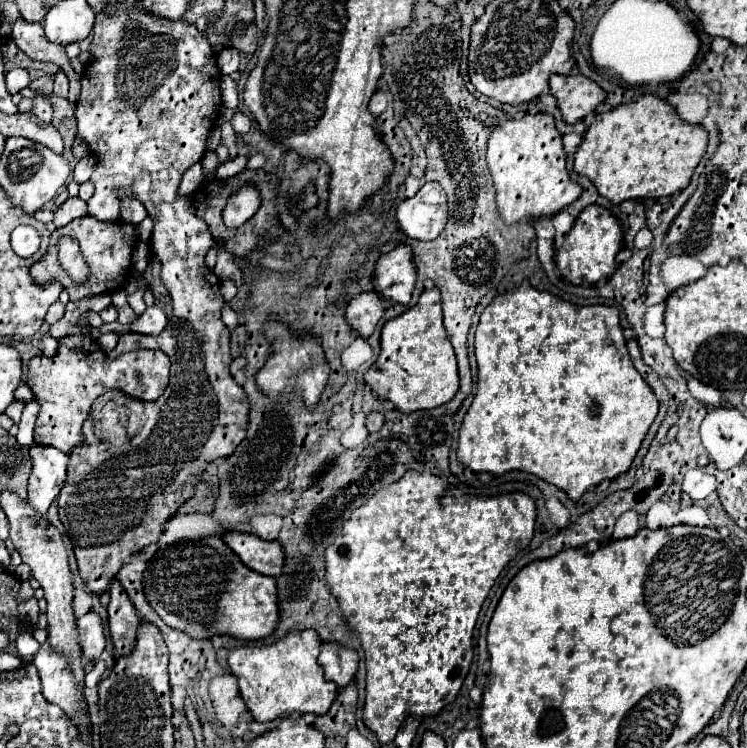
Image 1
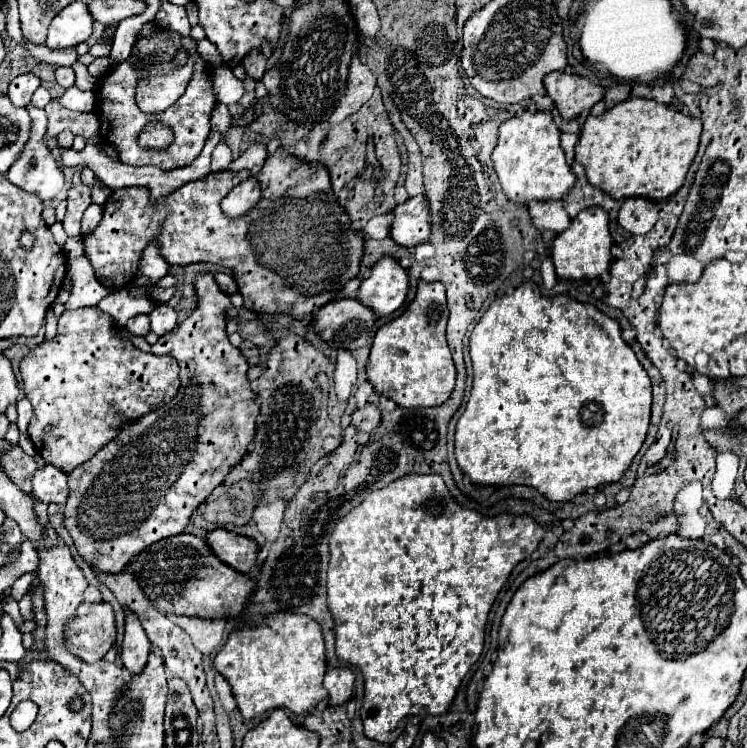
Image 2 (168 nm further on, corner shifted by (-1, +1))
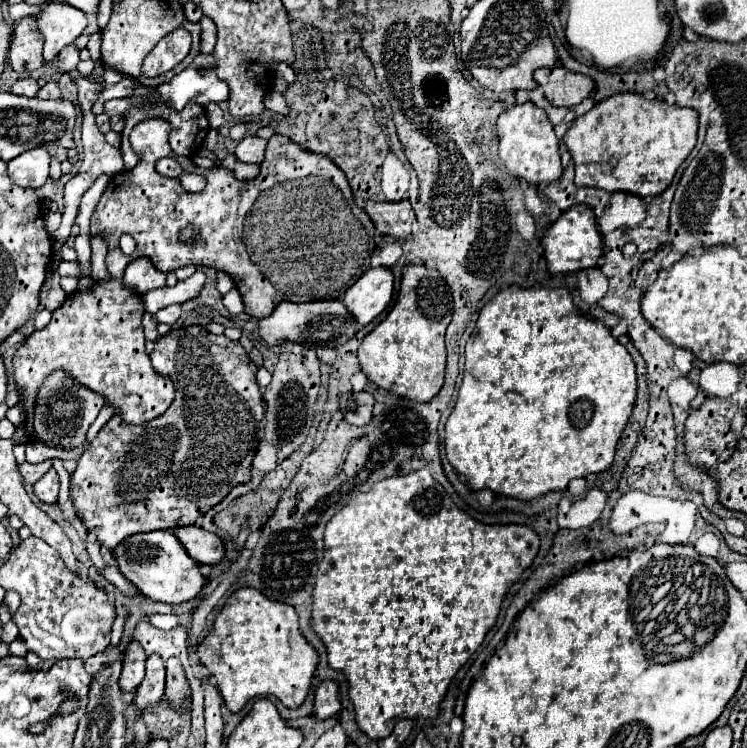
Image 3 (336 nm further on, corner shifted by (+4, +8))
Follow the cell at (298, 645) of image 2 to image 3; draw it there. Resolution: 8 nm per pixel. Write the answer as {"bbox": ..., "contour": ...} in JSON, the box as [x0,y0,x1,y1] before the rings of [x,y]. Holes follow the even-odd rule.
{"bbox":[197,587,319,713],"contour":[[[251,587],[237,589],[235,593],[231,593],[223,611],[215,619],[213,631],[199,645],[197,653],[201,663],[209,669],[209,673],[217,677],[217,685],[225,699],[225,705],[233,713],[241,711],[249,699],[267,697],[267,695],[277,697],[289,709],[297,709],[309,693],[311,681],[315,677],[317,661],[319,661],[319,653],[315,651],[315,647],[311,647],[311,643],[307,643],[307,639],[299,629],[297,611],[291,605],[283,605],[279,601],[267,599],[257,589]]]}

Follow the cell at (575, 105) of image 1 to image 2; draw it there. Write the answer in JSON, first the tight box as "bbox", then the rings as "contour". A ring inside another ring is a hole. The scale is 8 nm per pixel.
{"bbox":[544,72,604,120],"contour":[[[552,72],[544,78],[544,86],[564,120],[576,118],[582,110],[590,110],[604,98],[604,88],[600,84],[578,74]]]}

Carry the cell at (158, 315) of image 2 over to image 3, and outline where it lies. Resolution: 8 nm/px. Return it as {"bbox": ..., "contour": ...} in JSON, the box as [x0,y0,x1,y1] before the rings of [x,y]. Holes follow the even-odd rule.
{"bbox":[155,305,181,325],"contour":[[[167,305],[167,307],[163,307],[163,309],[159,309],[159,311],[155,313],[155,319],[157,319],[159,323],[173,325],[173,323],[179,319],[179,315],[181,315],[181,307],[179,307],[179,305]]]}

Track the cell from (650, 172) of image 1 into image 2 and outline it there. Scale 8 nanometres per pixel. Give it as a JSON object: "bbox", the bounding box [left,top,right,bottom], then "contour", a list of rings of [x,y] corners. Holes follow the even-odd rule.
{"bbox":[574,96,702,200],"contour":[[[630,96],[600,116],[592,116],[592,114],[588,116],[582,126],[580,140],[574,148],[574,152],[576,152],[576,160],[586,170],[588,182],[592,186],[600,188],[602,192],[610,194],[612,198],[622,200],[622,198],[630,198],[630,196],[642,196],[648,200],[664,200],[664,198],[672,196],[684,184],[686,172],[698,152],[700,134],[702,134],[700,118],[686,116],[680,110],[676,110],[674,106],[664,106],[656,100]]]}

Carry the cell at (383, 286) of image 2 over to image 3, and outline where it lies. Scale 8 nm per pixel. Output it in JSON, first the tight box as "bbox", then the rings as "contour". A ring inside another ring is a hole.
{"bbox":[345,267,393,327],"contour":[[[389,267],[367,269],[347,291],[345,307],[353,313],[357,323],[363,327],[371,323],[393,297],[393,273]]]}

